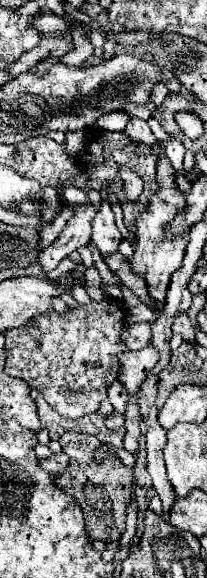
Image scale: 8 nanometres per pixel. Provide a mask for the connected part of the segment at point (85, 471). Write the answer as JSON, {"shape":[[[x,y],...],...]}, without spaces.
{"shape":[[[67,431],[59,439],[63,453],[69,457],[69,469],[65,477],[55,477],[55,483],[65,489],[65,493],[73,495],[85,513],[85,529],[91,541],[101,539],[105,543],[119,541],[119,537],[125,531],[125,517],[127,517],[127,505],[131,501],[133,493],[133,469],[127,467],[115,451],[107,451],[105,461],[97,461],[95,455],[101,449],[101,443],[97,437],[77,431]]]}

